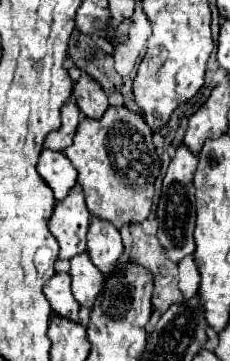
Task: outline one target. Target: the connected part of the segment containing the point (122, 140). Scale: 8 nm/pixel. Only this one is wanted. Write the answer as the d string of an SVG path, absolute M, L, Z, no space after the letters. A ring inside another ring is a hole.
M87 74L79 78L79 82L73 88L73 94L75 104L87 118L79 122L73 144L65 148L63 154L79 172L77 184L83 188L89 212L95 218L111 222L117 230L121 230L121 226L125 224L143 222L151 210L153 182L159 176L161 166L161 160L151 142L153 132L139 114L127 110L125 106L109 106L107 94ZM99 116L103 118L97 120Z

